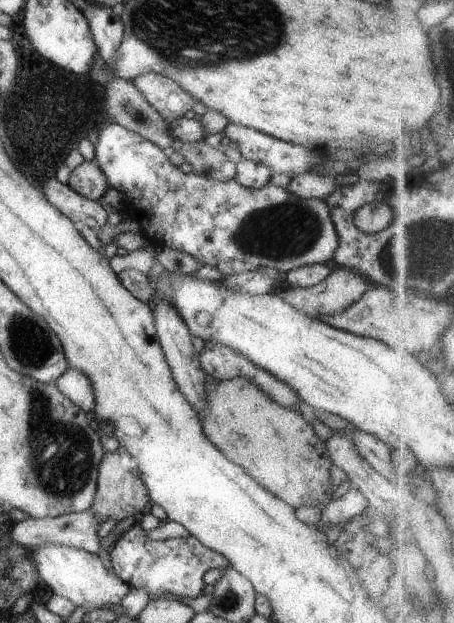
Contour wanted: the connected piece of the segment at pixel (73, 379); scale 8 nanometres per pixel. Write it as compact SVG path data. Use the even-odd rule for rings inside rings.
M68 368L54 380L54 385L64 394L73 404L81 406L85 412L95 408L95 396L93 396L93 386L89 378L79 372L77 368Z

